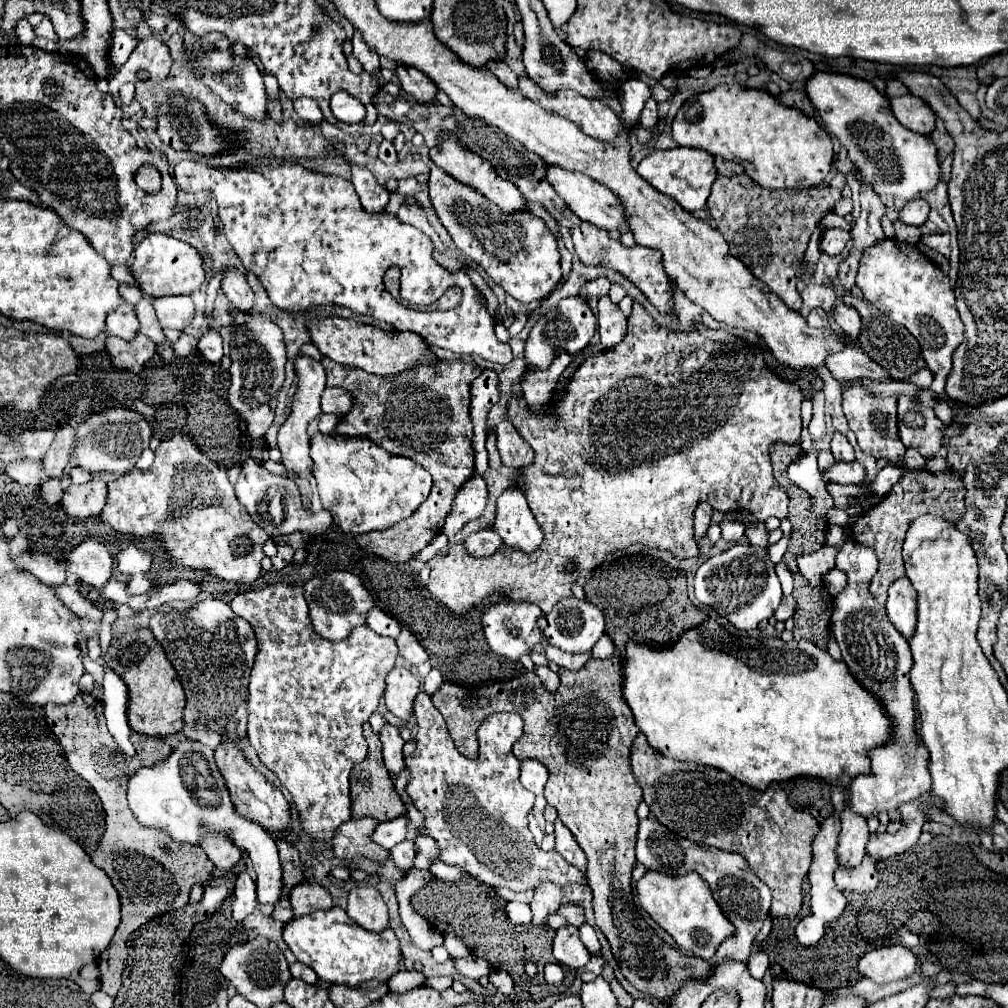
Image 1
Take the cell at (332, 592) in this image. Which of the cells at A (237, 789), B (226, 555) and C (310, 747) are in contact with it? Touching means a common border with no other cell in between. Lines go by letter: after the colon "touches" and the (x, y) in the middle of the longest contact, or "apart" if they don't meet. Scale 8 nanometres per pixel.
A: apart
B: apart
C: touches (312, 623)

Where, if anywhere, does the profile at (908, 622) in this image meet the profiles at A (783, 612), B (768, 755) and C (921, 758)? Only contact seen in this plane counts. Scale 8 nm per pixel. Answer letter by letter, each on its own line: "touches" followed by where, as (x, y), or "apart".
A: apart
B: apart
C: touches (894, 624)

